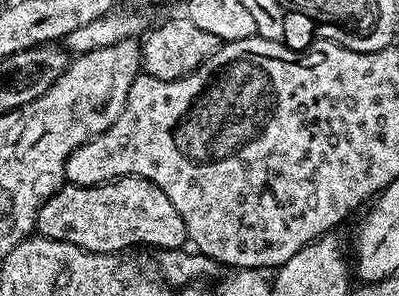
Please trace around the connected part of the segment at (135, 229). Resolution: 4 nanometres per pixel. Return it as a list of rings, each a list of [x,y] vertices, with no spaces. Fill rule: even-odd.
[[[122,176],[107,184],[77,186],[64,183],[37,210],[35,232],[45,238],[69,242],[86,252],[123,254],[144,244],[154,250],[183,248],[188,243],[185,221],[173,202],[153,182],[140,176]]]

